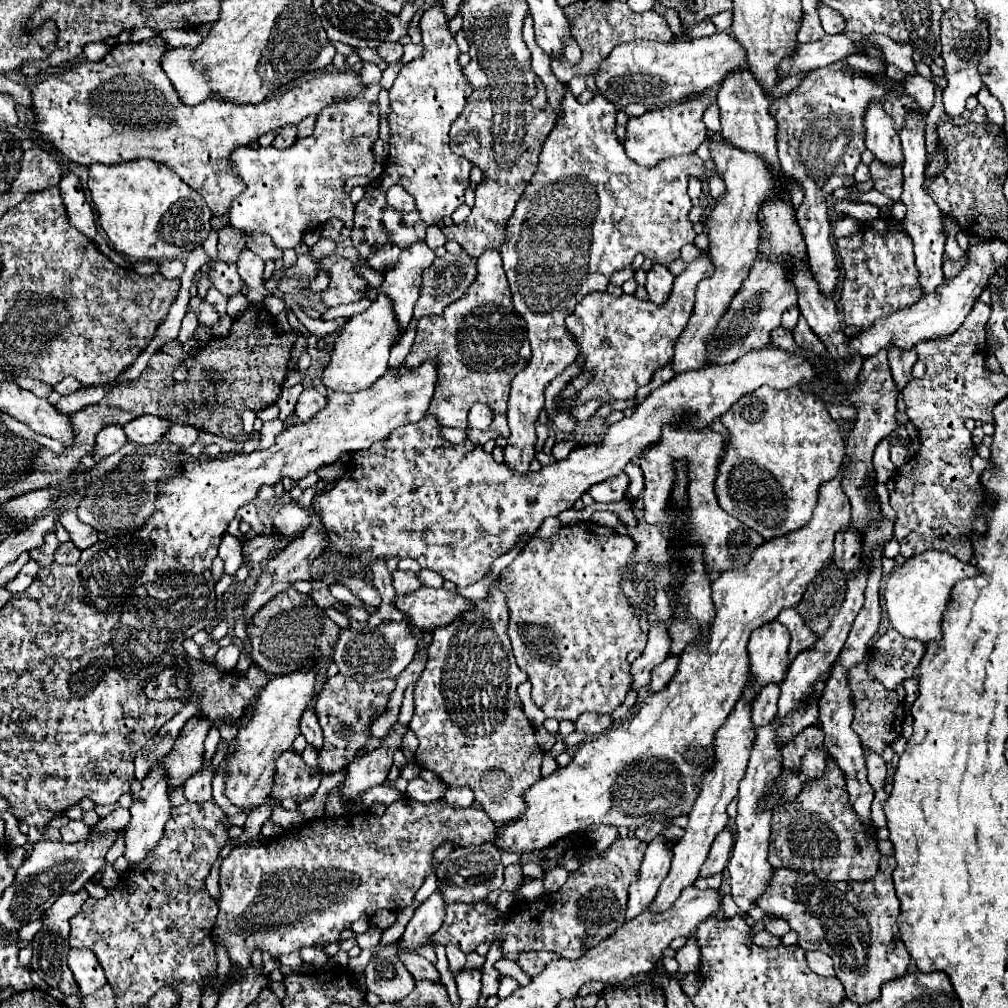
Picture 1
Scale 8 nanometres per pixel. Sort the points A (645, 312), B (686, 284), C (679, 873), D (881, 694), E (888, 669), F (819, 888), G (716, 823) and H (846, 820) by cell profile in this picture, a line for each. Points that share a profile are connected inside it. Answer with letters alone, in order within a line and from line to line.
A B
C G
D
E
F
H

